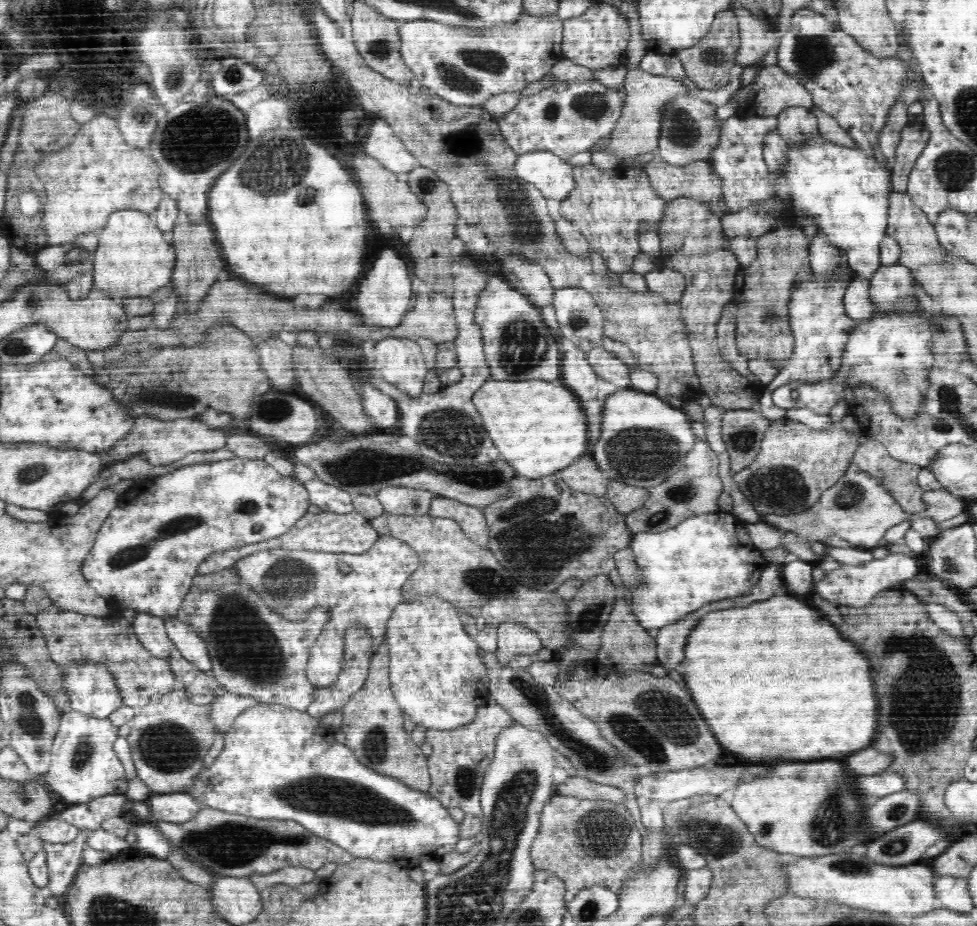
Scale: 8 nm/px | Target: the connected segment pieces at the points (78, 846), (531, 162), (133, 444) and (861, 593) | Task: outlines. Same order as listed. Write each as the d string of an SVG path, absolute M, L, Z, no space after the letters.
M80 830L79 836L73 842L66 844L43 842L50 874L48 884L44 888L46 897L62 896L74 883L82 868L81 853L86 846L88 834L88 831Z
M544 149L517 155L515 171L518 177L532 183L546 199L548 214L558 212L560 202L565 200L573 189L575 180L569 161L556 153Z
M142 415L134 419L132 430L122 437L107 453L112 461L124 461L141 455L150 465L164 467L188 456L188 453L206 452L226 445L227 436L220 429L212 429L198 417L178 420L160 420Z
M888 553L881 559L872 559L870 562L861 565L843 564L834 572L830 572L822 582L816 584L816 592L838 604L848 604L848 606L864 607L872 604L876 594L891 588L904 586L906 582L912 583L916 574L922 569L920 557L914 559L912 555L904 553Z

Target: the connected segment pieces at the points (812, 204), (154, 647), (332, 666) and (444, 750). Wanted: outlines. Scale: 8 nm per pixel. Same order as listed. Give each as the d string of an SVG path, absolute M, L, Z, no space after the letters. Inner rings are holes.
M791 105L788 108L785 108L782 112L780 112L779 116L779 127L777 128L777 133L781 136L782 139L785 140L785 143L788 144L788 152L786 152L786 164L782 166L782 172L780 175L772 174L771 180L774 180L775 183L775 196L772 196L769 200L778 200L786 202L786 218L784 218L783 222L778 224L778 226L782 226L787 224L792 220L802 220L810 218L816 218L818 222L810 222L816 223L818 228L826 235L826 239L828 239L828 243L830 243L834 247L838 247L839 249L844 249L845 256L847 259L848 267L854 272L854 276L868 279L875 274L876 271L879 270L880 266L880 243L882 239L887 234L887 220L888 220L888 209L889 209L889 194L892 192L892 183L891 183L891 172L887 168L887 164L881 166L877 160L868 160L868 156L864 156L863 152L858 152L855 147L847 148L844 146L840 146L838 144L834 144L833 142L828 142L824 140L819 135L819 129L817 128L816 115L815 111L811 109L809 106L805 105Z
M136 613L133 620L133 631L144 648L154 658L169 660L175 644L168 638L165 629L166 619L152 613Z
M393 536L378 538L368 552L362 554L346 554L318 552L312 550L262 550L254 552L250 556L241 558L234 564L240 580L252 584L264 600L268 600L268 608L276 608L276 612L284 612L284 616L300 616L300 612L309 612L312 604L324 604L324 609L331 610L331 620L324 627L316 642L312 644L309 660L306 665L308 680L316 687L327 687L336 682L338 673L343 665L343 634L352 625L364 625L364 629L372 635L372 651L378 652L380 646L385 643L387 622L398 604L404 602L402 591L404 584L410 575L418 568L419 556L408 544ZM338 562L345 562L352 568L350 573L344 573L338 569Z
M488 702L476 712L475 719L466 727L454 731L427 729L425 742L432 747L427 767L432 784L427 790L446 809L460 808L465 814L481 818L481 784L484 773L495 755L499 735L515 723L501 704Z

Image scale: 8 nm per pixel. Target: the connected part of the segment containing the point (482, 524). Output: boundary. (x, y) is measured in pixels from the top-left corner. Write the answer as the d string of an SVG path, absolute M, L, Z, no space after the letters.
M437 496L433 498L428 514L431 517L446 517L455 520L474 544L486 547L490 540L488 523L481 507L462 504L456 500Z

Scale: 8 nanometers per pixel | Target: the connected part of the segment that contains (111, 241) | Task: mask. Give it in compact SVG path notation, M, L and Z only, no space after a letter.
M116 210L108 216L108 224L100 232L100 244L93 262L93 286L118 300L124 297L148 297L151 292L170 284L175 260L174 248L164 240L164 234L152 224L148 214L140 210Z

